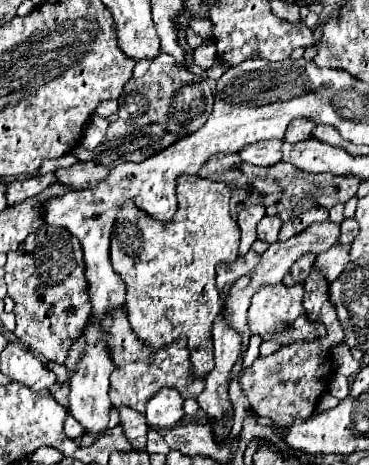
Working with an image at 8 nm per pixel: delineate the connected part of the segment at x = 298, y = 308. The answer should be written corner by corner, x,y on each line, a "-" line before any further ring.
264,285
256,291
252,297
252,305
248,309
248,327
254,335
260,335
264,341
276,341
280,345
290,345
304,339
314,339
314,335
322,335
324,327
318,327
318,323
308,321
306,311
302,311
302,285

